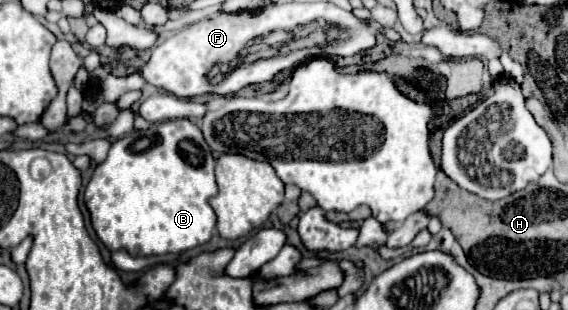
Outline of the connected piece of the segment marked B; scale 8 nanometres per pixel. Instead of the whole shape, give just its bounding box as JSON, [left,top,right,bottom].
[85,118,217,256]

